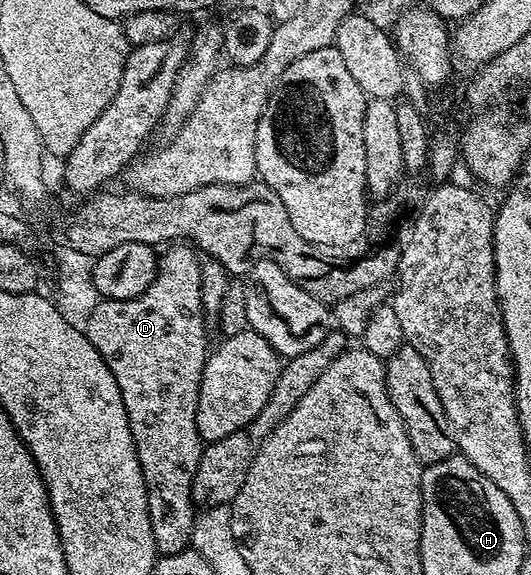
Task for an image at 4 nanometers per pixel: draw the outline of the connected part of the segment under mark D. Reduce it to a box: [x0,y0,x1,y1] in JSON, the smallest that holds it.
[85,243,209,557]

